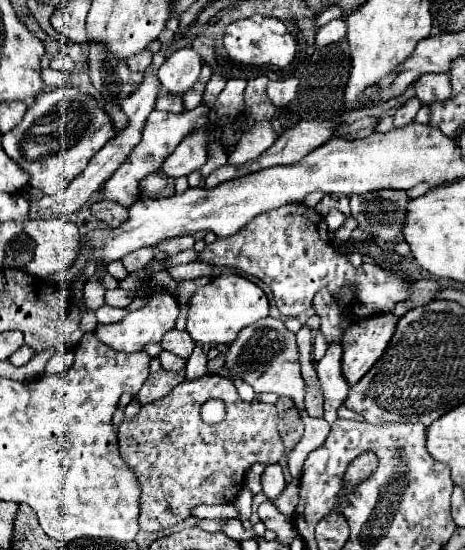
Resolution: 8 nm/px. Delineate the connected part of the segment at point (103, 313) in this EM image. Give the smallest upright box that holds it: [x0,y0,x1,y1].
[95,305,127,324]

